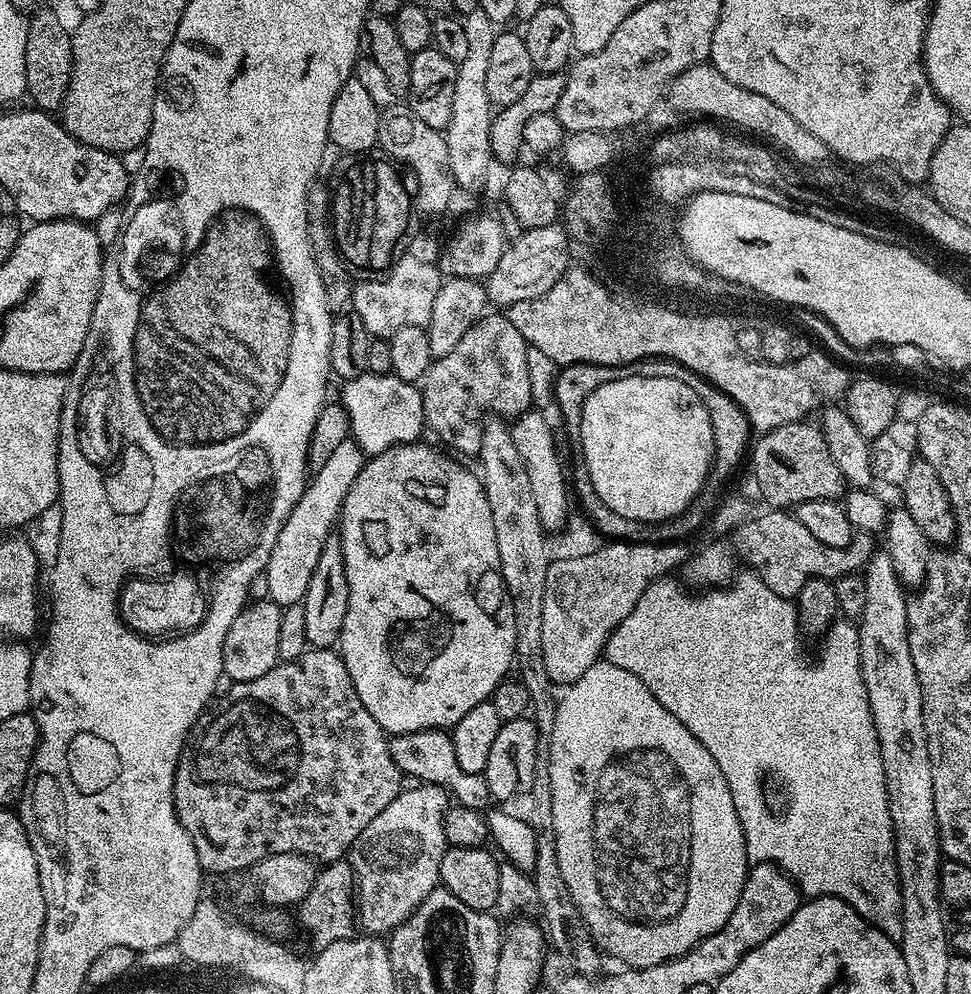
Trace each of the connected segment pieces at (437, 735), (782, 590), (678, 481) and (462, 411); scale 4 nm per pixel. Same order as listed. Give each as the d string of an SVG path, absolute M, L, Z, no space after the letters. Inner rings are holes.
M431 728L407 732L401 736L393 735L388 741L390 758L394 758L394 766L405 777L413 776L413 781L422 784L437 784L439 788L450 793L451 799L459 807L483 809L486 802L492 800L488 784L481 774L466 774L462 766L458 766L458 758L454 758L454 742L447 731Z
M764 511L768 512L745 520L731 533L730 539L713 539L713 544L706 545L697 556L696 553L689 555L688 563L682 568L685 576L683 579L689 585L697 584L692 586L700 590L727 585L730 577L737 571L736 552L748 563L745 565L763 578L770 590L774 590L774 594L789 598L796 597L807 580L819 578L835 582L842 576L853 575L848 569L848 564L852 564L850 547L831 548L818 542L818 538L814 538L814 534L810 534L810 530L806 530L806 526L802 526L802 522L798 522L798 518L791 511Z
M631 376L630 378L618 378L618 382L606 382L606 386L598 386L590 398L582 406L582 418L580 419L580 430L578 433L580 439L580 452L582 463L590 474L590 482L594 490L598 490L598 498L614 510L614 514L622 514L622 518L634 518L642 522L659 524L686 510L695 496L699 496L700 487L708 477L708 471L712 469L712 455L714 454L714 430L710 426L710 414L706 414L706 406L702 406L702 398L690 390L680 381L680 378L642 378L641 376Z
M485 314L462 334L450 354L433 359L422 381L420 393L424 423L436 431L441 445L460 452L480 451L480 430L486 414L515 418L533 407L530 374L526 367L528 344L507 315ZM488 412L488 413L484 413ZM452 447L452 448L451 448Z

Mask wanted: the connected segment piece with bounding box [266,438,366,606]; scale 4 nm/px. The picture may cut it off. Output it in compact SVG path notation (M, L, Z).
M349 438L341 442L332 453L331 458L308 481L302 498L298 498L298 506L290 510L290 518L278 530L278 542L274 542L274 550L270 550L270 562L266 569L270 578L268 599L278 605L298 604L306 594L306 585L310 583L310 574L314 574L314 566L322 554L322 546L328 536L333 535L340 519L340 510L344 499L354 486L354 478L364 469L364 451Z

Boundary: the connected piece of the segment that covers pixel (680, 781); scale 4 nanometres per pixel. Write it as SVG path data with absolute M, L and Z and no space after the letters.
M601 658L594 666L590 666L590 670L586 670L586 674L582 674L582 678L567 685L563 692L564 697L560 696L556 705L553 726L546 736L546 751L549 754L558 867L566 890L601 953L612 955L624 963L621 965L632 970L664 964L675 956L686 954L686 950L693 948L702 938L722 930L726 918L730 918L730 914L734 914L734 906L738 906L750 861L742 826L734 810L734 798L730 798L730 786L726 786L726 778L722 778L722 770L718 770L718 762L714 762L710 750L706 750L706 746L702 746L702 742L694 738L694 734L690 734L690 730L686 730L686 726L682 726L682 722L678 722L678 718L666 710L666 706L662 706L662 702L658 702L658 698L646 690L644 683L630 674L630 670L622 670Z

